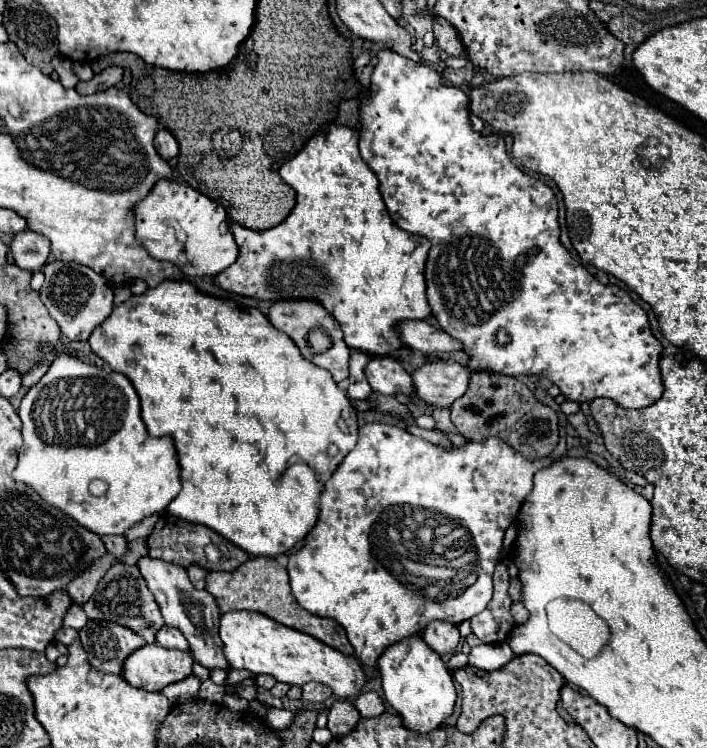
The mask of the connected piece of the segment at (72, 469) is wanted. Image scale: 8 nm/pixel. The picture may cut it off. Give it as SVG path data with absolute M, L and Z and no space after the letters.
M57 357L49 371L41 377L41 381L37 385L33 385L29 389L29 393L23 397L19 409L17 409L17 415L21 417L23 421L23 447L21 447L21 453L19 453L19 465L17 469L13 471L13 477L21 483L25 483L27 487L31 487L45 503L49 503L51 507L63 511L65 515L69 515L73 521L77 521L79 525L83 525L85 529L97 533L97 535L123 535L129 527L133 527L135 523L139 523L141 519L153 515L153 513L159 513L163 511L171 499L181 491L181 483L179 483L179 465L177 465L177 455L175 455L175 449L173 449L173 441L171 437L159 437L159 439L153 439L147 435L147 429L145 429L145 423L141 421L141 409L139 409L139 397L131 385L131 381L121 375L121 373L105 373L103 369L95 367L95 365L89 365L89 363L83 363L81 359L75 359L75 357Z

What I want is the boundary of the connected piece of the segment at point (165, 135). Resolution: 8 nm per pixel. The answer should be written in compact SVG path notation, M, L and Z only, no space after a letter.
M159 129L157 131L157 135L155 135L155 149L165 161L171 161L173 157L179 155L179 143L175 141L175 137L167 129Z

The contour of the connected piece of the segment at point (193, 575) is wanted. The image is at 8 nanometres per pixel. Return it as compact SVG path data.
M193 565L193 567L189 567L189 569L187 569L187 573L189 573L191 583L193 583L197 589L205 589L205 575L207 575L207 571L205 571L205 569L201 569L201 567Z

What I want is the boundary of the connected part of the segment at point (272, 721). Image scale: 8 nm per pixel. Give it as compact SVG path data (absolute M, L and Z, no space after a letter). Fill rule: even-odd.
M269 707L267 711L267 717L265 717L267 725L277 729L277 731L283 731L283 729L289 729L295 721L295 713L289 711L289 709L275 709L275 707Z

